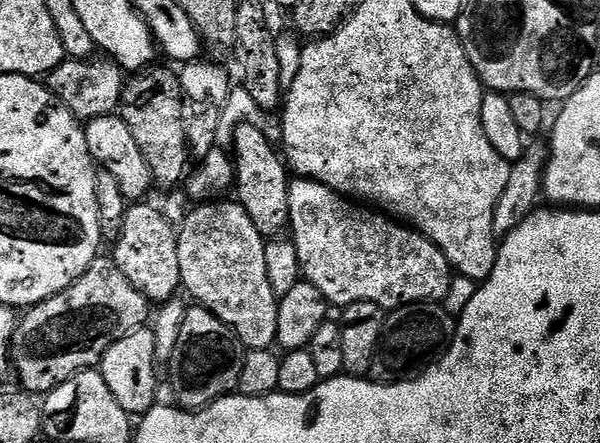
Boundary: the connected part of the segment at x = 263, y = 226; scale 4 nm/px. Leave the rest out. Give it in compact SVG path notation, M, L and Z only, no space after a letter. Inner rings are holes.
M243 122L236 127L231 147L235 152L233 165L237 202L249 214L251 221L264 239L273 240L280 237L282 235L280 232L284 233L290 225L288 188L291 182L284 159L267 137L264 129L249 122Z

